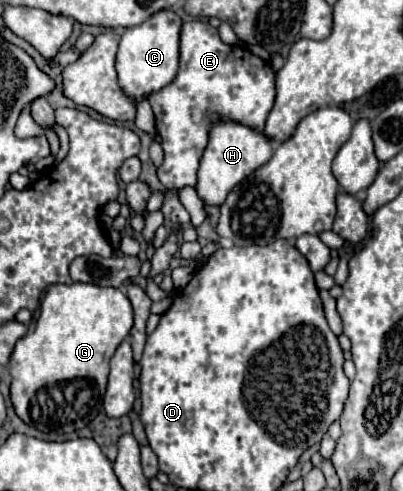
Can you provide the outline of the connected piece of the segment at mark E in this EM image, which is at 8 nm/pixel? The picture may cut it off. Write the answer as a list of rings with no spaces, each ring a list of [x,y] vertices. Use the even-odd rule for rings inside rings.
[[[204,20],[184,22],[180,30],[178,76],[172,84],[148,98],[164,148],[164,164],[158,168],[158,178],[164,188],[178,190],[182,186],[196,186],[198,162],[210,140],[210,128],[218,120],[234,120],[262,132],[274,96],[274,70],[268,62],[254,56],[248,48],[224,44],[218,30]]]

